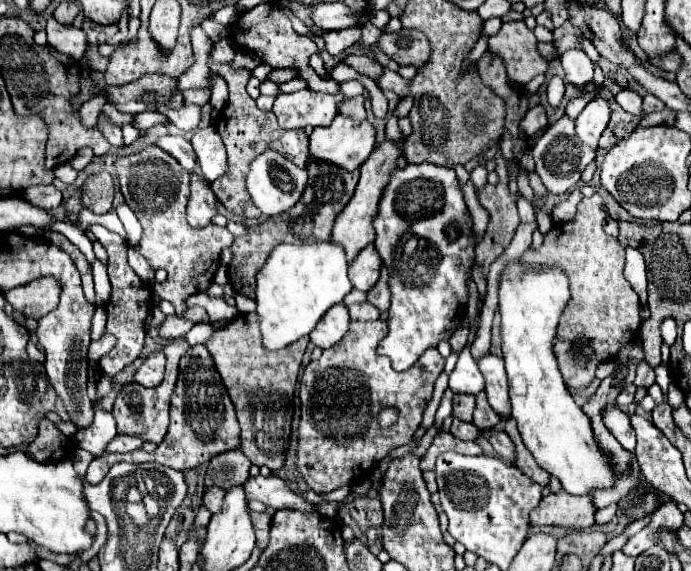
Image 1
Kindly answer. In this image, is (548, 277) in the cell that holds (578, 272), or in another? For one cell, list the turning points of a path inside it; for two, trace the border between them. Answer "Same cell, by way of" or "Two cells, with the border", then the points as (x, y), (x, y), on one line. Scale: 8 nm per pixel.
Two cells, with the border (521, 259), (522, 263), (536, 269), (559, 267), (569, 279), (570, 298), (559, 318), (555, 338), (553, 338), (555, 357)

